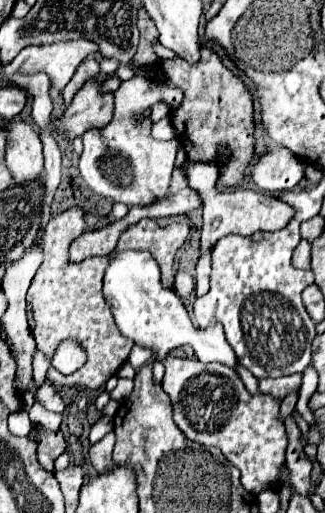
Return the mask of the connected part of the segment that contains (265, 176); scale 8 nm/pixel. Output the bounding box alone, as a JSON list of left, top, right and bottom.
[251,148,302,192]

